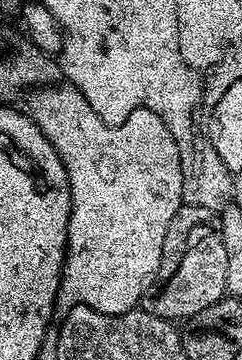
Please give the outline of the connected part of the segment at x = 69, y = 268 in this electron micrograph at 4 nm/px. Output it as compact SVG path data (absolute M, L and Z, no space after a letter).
M71 85L38 87L27 99L27 114L38 125L38 129L42 129L42 133L60 155L72 190L68 251L64 254L59 306L64 309L79 306L110 309L113 315L131 311L157 282L166 229L170 229L174 213L178 213L184 203L180 144L162 117L145 107L134 109L115 125L109 125L92 111L91 104L80 94L79 88Z

